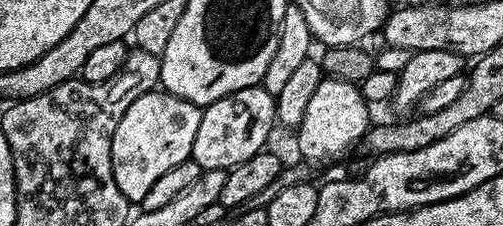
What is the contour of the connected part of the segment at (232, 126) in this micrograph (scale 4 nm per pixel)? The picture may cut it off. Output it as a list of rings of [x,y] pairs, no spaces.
[[[263,85],[241,88],[221,100],[211,102],[203,110],[201,124],[197,124],[197,136],[193,136],[190,161],[205,170],[232,170],[237,164],[249,160],[268,145],[267,137],[276,128],[276,95],[271,94]]]

